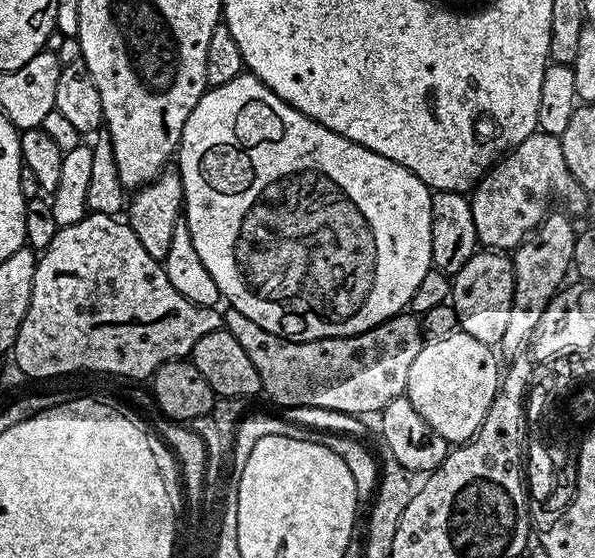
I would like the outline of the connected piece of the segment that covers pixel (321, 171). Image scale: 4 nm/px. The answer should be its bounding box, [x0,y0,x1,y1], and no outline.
[177,74,432,340]

